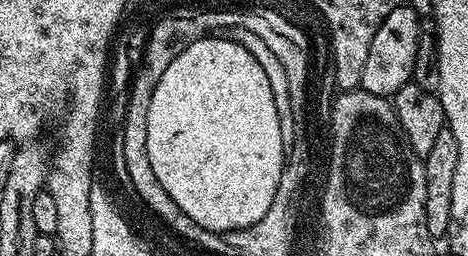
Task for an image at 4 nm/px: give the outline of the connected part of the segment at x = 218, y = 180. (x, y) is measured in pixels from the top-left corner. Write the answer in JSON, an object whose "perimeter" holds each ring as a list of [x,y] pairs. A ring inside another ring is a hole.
{"perimeter":[[[202,38],[194,40],[163,70],[163,78],[152,85],[151,110],[147,110],[147,158],[151,158],[151,170],[155,170],[155,178],[159,178],[159,186],[175,198],[179,210],[183,210],[189,218],[193,218],[199,226],[214,230],[226,230],[235,228],[242,230],[251,227],[256,220],[263,218],[268,207],[271,206],[272,198],[269,196],[269,184],[279,186],[283,165],[283,151],[281,146],[281,131],[279,130],[279,114],[273,109],[271,98],[271,86],[265,83],[265,72],[257,67],[255,58],[243,45],[234,42],[232,39],[209,40],[213,38]]]}

